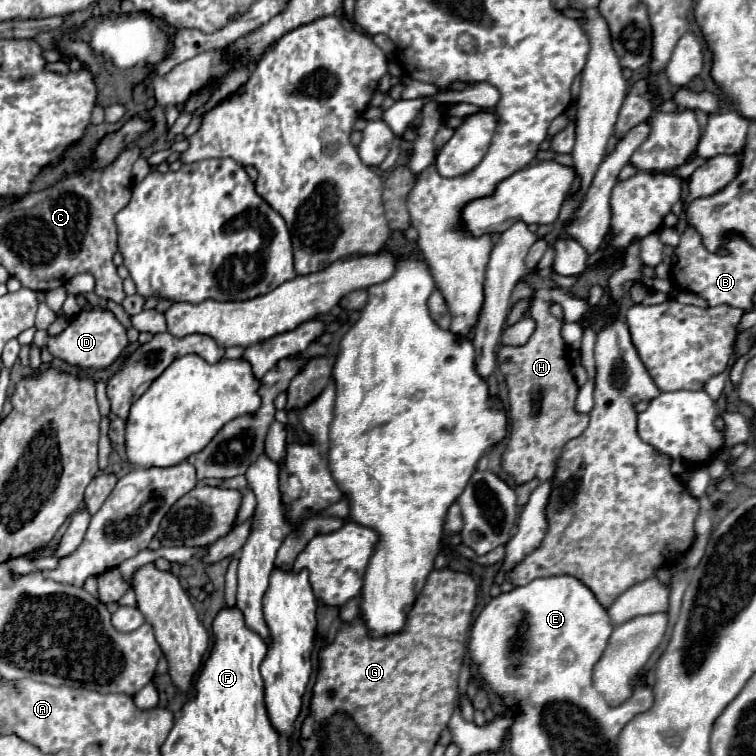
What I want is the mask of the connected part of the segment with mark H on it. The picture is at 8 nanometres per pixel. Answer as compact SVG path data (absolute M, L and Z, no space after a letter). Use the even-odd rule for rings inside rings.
M520 300L520 314L516 318L508 318L508 324L514 324L522 318L526 310L536 318L538 328L532 338L520 346L502 346L498 354L500 370L504 372L508 384L508 400L510 400L510 438L506 450L502 454L502 470L506 456L506 470L512 474L516 484L524 484L532 478L550 480L554 470L554 460L558 458L564 442L582 434L588 426L588 414L580 414L574 408L574 400L578 396L578 384L570 372L570 354L568 346L562 340L562 320L552 316L548 310L548 302Z

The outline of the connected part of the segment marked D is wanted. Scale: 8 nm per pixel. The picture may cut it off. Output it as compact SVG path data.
M92 308L82 310L78 316L74 316L70 326L60 336L50 338L46 330L37 330L33 344L48 346L52 356L58 356L70 364L78 364L82 368L106 368L120 356L122 348L128 344L128 338L126 328L116 320L116 316L108 308Z

